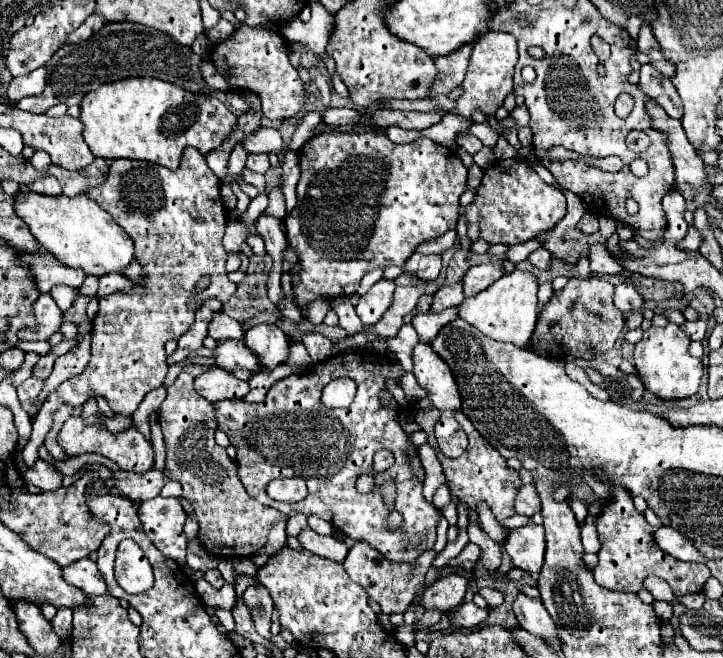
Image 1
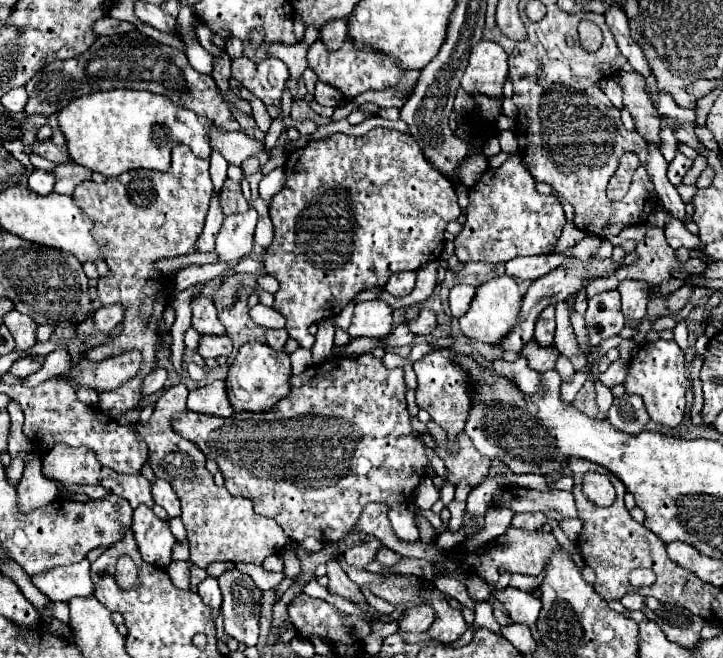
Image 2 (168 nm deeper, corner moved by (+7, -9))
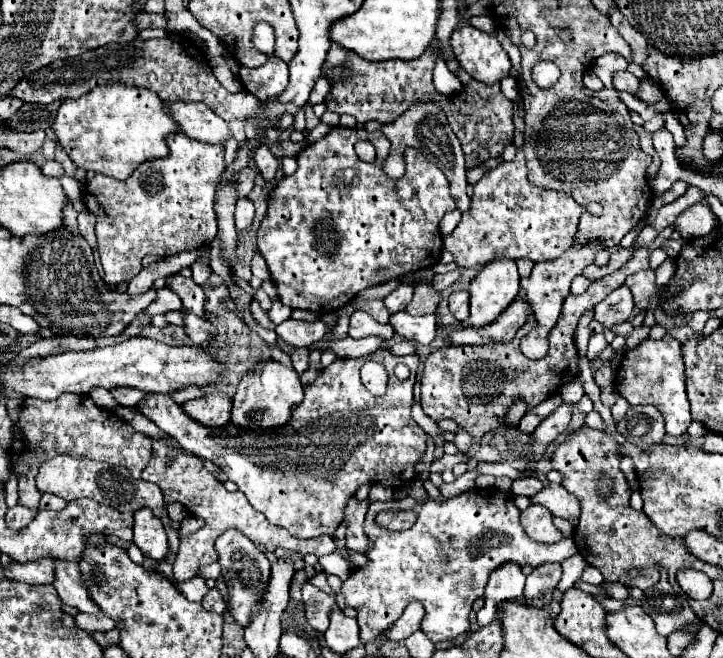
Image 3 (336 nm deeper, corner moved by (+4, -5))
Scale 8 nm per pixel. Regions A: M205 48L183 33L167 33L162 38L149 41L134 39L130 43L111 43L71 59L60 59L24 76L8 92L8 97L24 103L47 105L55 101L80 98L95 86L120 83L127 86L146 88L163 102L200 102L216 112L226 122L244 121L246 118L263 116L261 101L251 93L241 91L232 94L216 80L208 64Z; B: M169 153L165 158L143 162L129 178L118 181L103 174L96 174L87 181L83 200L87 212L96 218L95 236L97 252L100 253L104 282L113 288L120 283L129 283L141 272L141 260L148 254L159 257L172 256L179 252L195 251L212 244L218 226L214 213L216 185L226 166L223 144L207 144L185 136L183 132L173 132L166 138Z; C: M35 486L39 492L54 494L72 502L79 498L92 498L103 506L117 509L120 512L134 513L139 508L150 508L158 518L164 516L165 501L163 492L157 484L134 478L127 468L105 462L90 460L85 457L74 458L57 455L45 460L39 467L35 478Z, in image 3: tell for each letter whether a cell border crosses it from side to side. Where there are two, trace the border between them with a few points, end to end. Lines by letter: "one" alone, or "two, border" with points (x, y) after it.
A: one
B: one
C: one

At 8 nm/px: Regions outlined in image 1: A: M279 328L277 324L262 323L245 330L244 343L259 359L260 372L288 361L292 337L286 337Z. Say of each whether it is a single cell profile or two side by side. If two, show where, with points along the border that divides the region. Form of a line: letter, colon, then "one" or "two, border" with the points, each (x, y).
A: one

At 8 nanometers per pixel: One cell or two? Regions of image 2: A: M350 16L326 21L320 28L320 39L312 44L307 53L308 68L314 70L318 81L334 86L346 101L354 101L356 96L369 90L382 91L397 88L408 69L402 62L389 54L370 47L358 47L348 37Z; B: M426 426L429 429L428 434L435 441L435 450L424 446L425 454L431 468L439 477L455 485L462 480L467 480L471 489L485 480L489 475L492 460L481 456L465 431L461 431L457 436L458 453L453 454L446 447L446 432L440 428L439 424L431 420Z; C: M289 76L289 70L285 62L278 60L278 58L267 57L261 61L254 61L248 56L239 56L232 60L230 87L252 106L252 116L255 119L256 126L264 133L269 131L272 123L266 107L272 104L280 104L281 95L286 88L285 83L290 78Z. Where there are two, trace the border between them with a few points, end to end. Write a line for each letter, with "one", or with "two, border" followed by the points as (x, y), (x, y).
A: two, border (348, 37), (338, 48), (329, 48), (320, 39)
B: two, border (434, 450), (434, 453), (444, 463), (446, 469), (445, 478)
C: two, border (231, 77), (242, 87), (249, 90), (265, 107)

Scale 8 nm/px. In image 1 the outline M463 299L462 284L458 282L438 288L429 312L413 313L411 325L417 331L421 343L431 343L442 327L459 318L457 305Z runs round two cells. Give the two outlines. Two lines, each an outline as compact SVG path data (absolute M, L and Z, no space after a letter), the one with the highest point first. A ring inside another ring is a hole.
M461 282L438 288L434 293L433 303L430 305L429 312L441 312L455 307L464 299L464 293Z
M457 306L441 312L413 313L413 315L411 325L417 331L421 343L431 343L442 327L459 318Z

